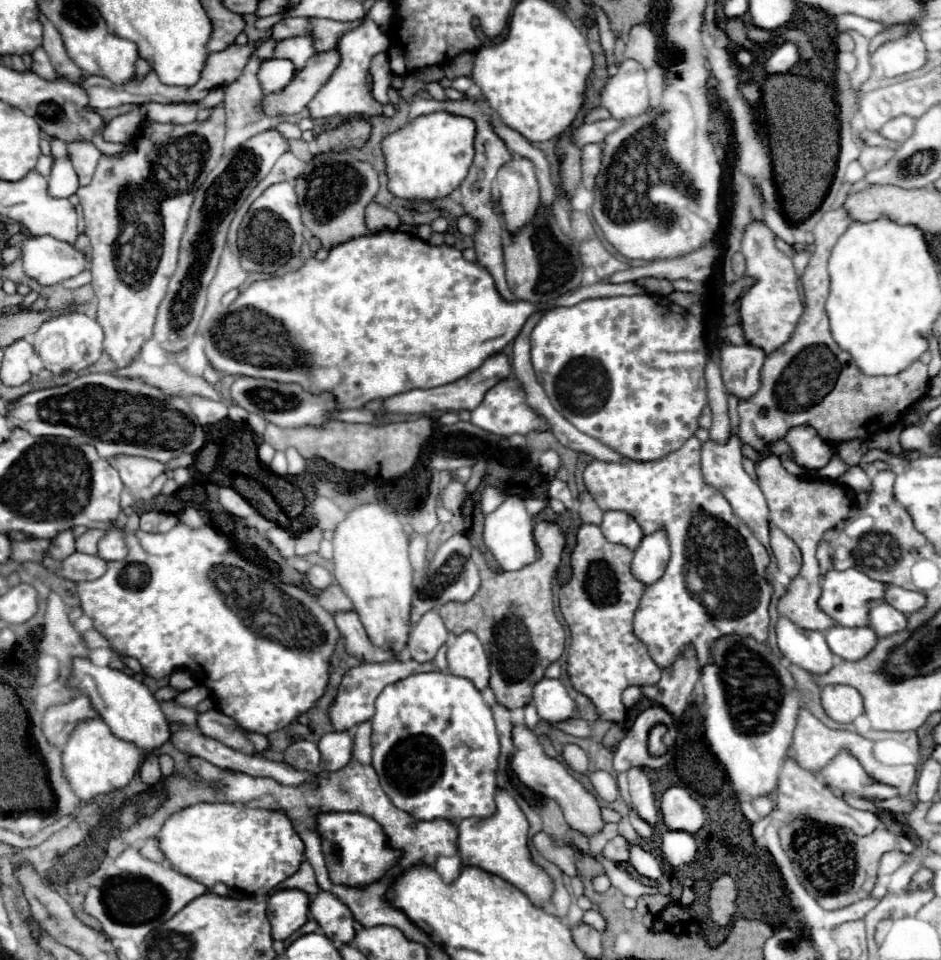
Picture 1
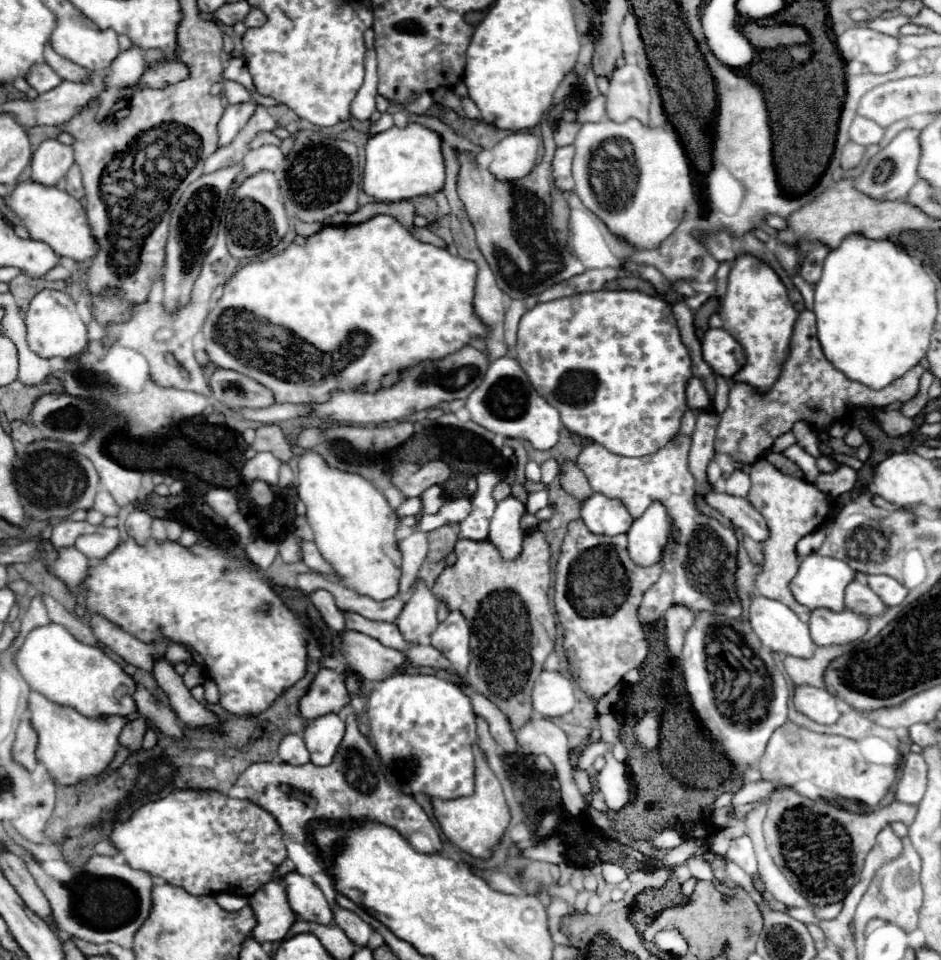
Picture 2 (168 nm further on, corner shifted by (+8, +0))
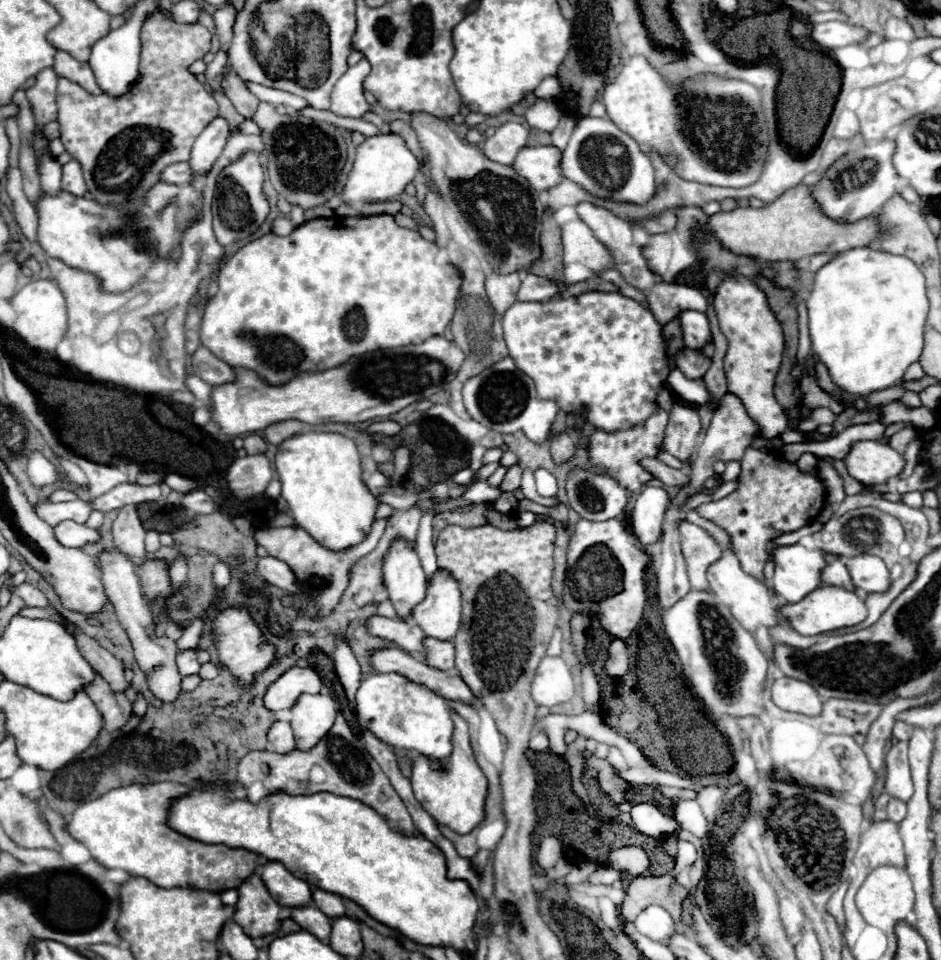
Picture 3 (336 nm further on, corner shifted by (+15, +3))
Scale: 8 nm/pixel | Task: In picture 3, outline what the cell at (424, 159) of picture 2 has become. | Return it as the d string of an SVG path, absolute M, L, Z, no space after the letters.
M380 133L374 137L368 137L362 145L356 149L356 161L352 165L352 171L348 175L348 183L342 189L342 197L346 203L374 203L374 201L388 201L400 195L408 183L414 181L414 177L420 171L418 157L406 147L406 141L398 133Z

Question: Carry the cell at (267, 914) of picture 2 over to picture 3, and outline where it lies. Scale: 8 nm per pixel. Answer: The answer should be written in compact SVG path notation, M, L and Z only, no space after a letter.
M250 875L238 887L238 895L234 921L248 937L256 939L280 929L280 905L272 899L260 875Z

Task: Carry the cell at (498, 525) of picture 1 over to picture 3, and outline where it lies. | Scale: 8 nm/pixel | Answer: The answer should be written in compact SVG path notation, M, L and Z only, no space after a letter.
M502 493L492 505L500 513L512 513L512 509L518 507L518 501L516 501L516 497L512 493Z

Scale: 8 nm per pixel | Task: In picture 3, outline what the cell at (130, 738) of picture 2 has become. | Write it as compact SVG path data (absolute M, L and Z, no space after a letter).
M96 675L94 683L90 683L84 691L102 713L106 731L122 729L132 717L132 703L128 701L128 697L124 693L114 693L100 675Z

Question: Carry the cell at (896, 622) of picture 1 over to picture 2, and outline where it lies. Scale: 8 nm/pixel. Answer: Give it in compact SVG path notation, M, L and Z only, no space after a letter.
M857 574L855 582L849 582L849 586L845 590L845 606L849 610L853 610L857 614L865 614L865 616L879 616L879 614L883 614L887 606L861 580L863 580L863 574Z

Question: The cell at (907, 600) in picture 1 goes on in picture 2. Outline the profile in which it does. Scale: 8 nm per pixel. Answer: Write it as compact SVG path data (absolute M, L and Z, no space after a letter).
M869 574L867 584L887 606L899 606L907 596L907 588L887 574Z

